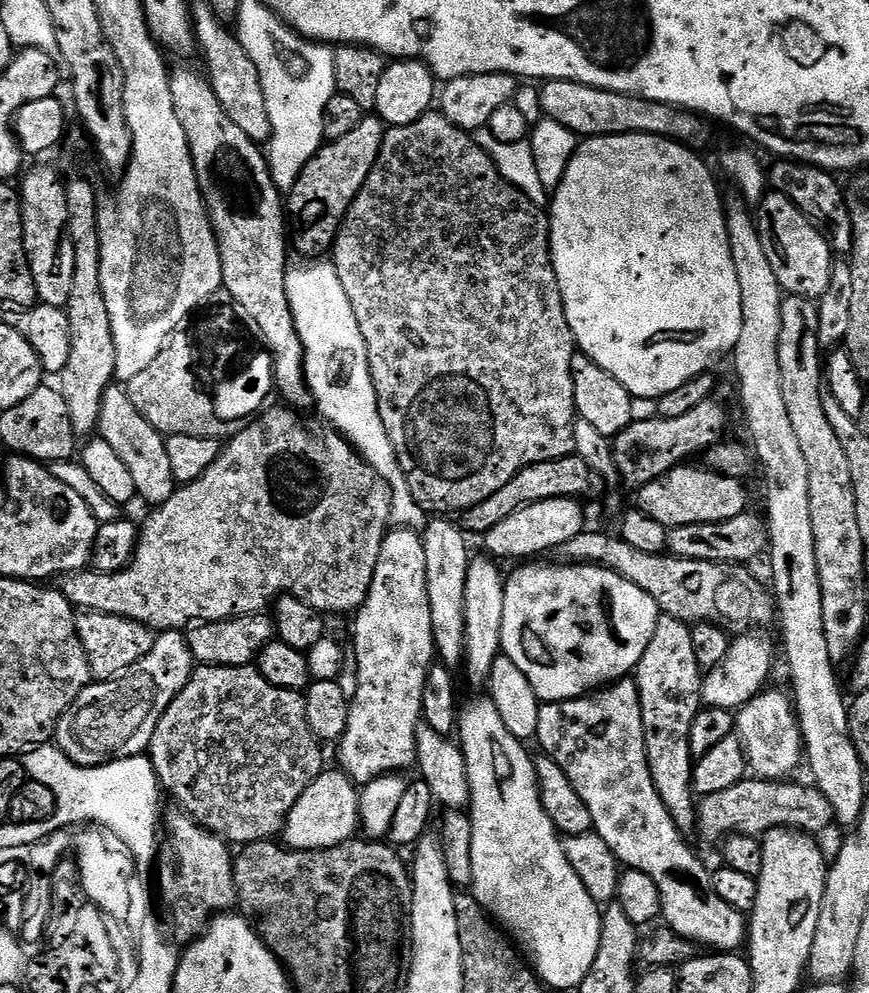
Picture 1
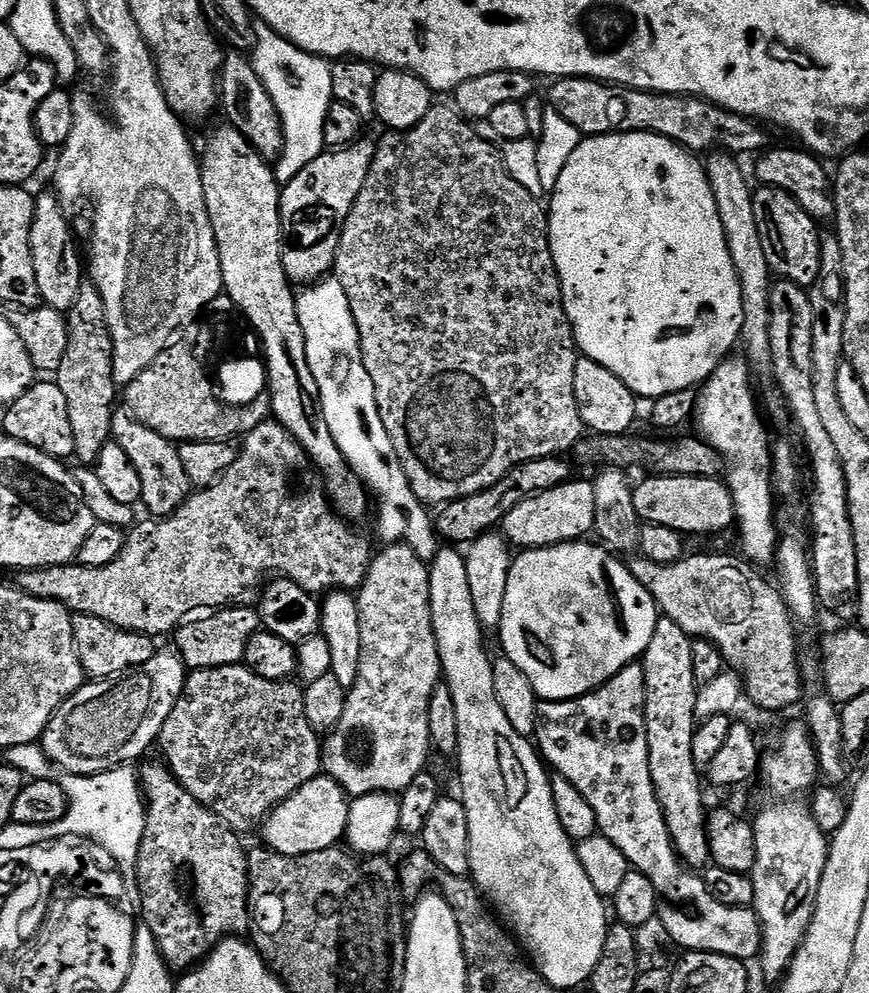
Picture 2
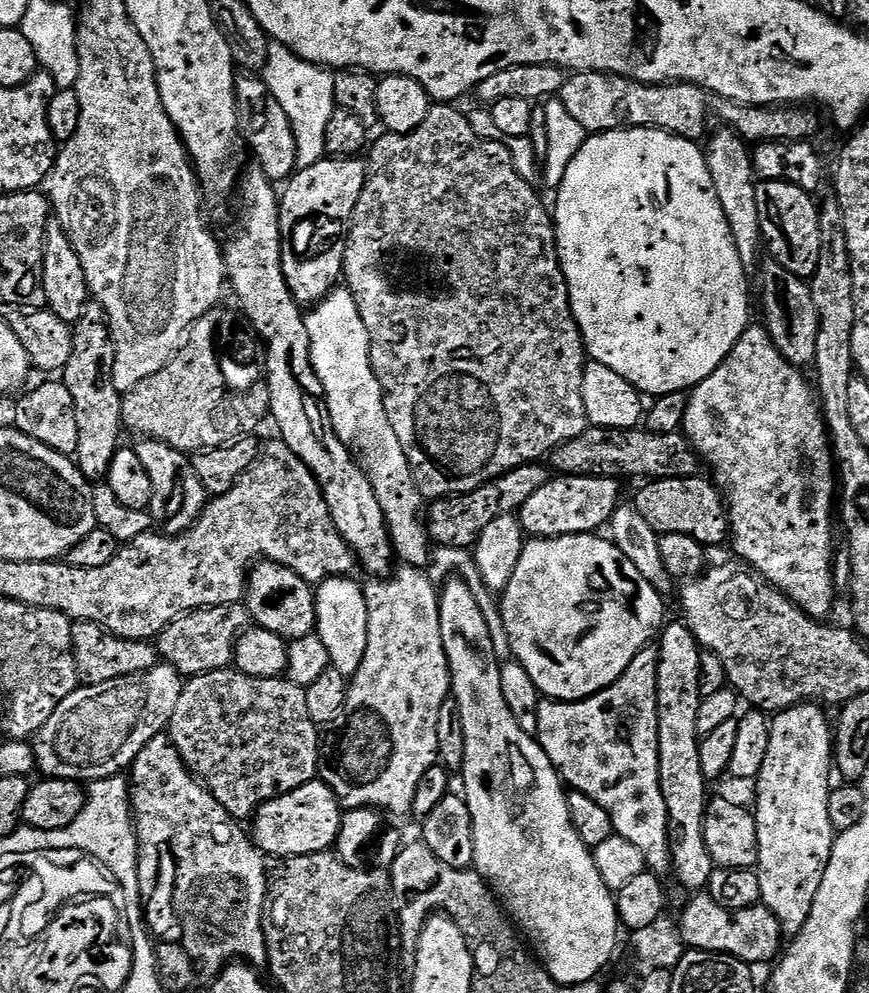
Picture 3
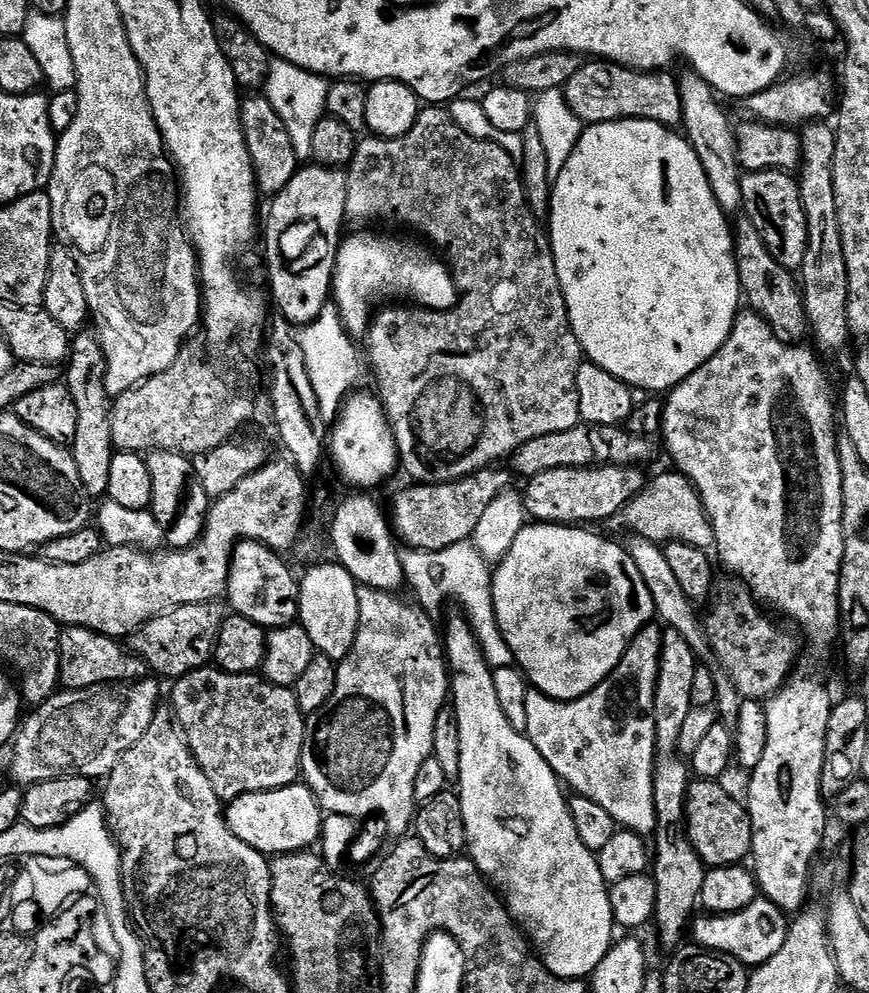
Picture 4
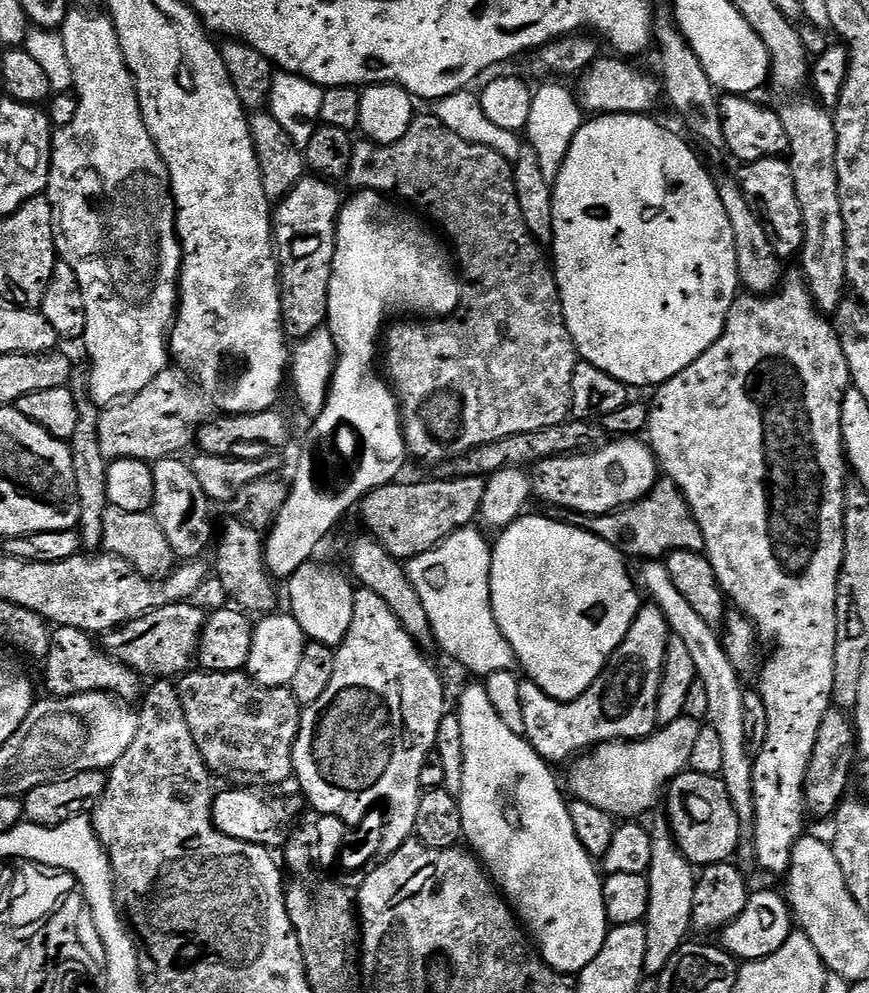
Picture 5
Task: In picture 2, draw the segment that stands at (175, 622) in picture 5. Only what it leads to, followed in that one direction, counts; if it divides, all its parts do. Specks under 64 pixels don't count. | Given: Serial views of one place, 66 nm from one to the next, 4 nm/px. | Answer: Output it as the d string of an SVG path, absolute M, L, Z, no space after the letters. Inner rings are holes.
M255 607L221 608L181 624L174 633L176 639L174 648L183 660L185 669L188 670L239 664L246 654L246 646L261 628L259 614Z

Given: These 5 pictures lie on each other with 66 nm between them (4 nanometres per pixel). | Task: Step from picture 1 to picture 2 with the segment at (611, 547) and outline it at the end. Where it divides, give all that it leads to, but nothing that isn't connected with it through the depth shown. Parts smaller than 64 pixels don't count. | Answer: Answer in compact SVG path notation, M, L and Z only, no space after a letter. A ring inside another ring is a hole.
M688 554L674 564L637 558L630 567L667 619L678 622L686 635L709 640L720 650L725 665L742 677L747 699L749 696L758 707L776 712L800 700L800 672L796 669L798 628L777 585L767 584L747 559L737 556Z

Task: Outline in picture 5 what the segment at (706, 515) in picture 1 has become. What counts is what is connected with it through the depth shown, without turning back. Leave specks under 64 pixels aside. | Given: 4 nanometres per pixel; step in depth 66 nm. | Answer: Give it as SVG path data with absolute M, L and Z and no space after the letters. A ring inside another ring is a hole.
M667 478L657 480L656 484L638 502L626 508L617 508L603 516L584 516L581 512L570 512L566 508L552 508L550 515L554 520L587 530L602 538L610 546L624 553L625 557L641 556L641 561L663 561L673 552L704 552L704 535L676 483Z

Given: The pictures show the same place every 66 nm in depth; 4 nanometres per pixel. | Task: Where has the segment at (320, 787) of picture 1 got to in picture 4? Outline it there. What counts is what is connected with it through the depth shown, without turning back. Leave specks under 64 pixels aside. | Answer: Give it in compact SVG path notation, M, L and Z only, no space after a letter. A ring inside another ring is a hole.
M297 782L274 791L247 792L229 801L226 819L232 834L267 856L305 851L323 833L324 811L306 784Z

